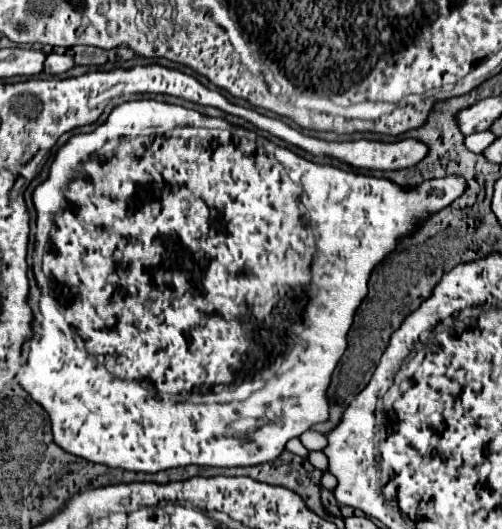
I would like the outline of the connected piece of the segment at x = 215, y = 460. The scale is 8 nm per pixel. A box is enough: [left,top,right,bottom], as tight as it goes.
[20,100,468,472]

